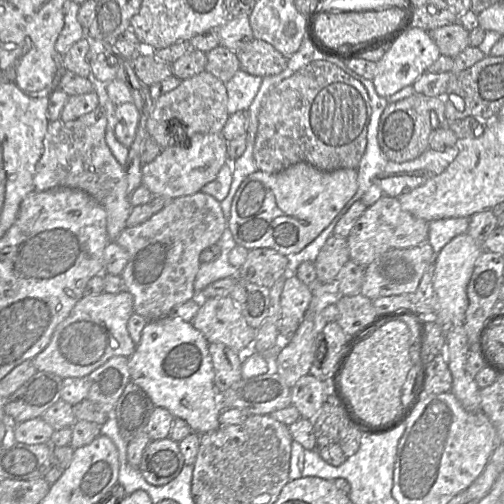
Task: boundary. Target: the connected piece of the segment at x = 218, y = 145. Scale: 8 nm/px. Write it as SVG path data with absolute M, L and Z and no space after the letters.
M196 133L183 138L177 145L162 149L152 162L143 165L141 185L147 187L153 197L177 198L192 195L213 181L228 160L227 141L221 133Z

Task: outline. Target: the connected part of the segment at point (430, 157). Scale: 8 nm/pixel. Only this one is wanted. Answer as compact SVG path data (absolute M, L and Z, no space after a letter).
M460 140L444 151L435 151L428 148L417 158L406 162L388 161L383 172L421 171L441 174L459 153Z

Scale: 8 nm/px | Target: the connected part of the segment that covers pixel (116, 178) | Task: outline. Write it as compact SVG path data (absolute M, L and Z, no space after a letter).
M101 108L75 120L50 121L43 140L43 153L36 164L33 183L35 191L59 187L81 190L93 197L106 211L106 230L110 241L127 227L132 205L127 192L123 165L113 156L106 140L107 118Z

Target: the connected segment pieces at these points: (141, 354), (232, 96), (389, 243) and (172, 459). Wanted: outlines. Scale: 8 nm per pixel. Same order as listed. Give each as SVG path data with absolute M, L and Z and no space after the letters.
M168 315L150 320L142 330L135 352L128 357L130 381L141 387L155 407L166 408L175 418L182 418L198 434L218 429L219 415L223 410L219 404L219 392L214 383L214 368L209 353L209 342L190 322L177 316Z
M238 70L235 75L225 83L228 95L227 111L229 115L239 111L247 111L258 93L259 88L262 86L263 80L275 76L277 75L261 78L250 75L243 70Z
M384 194L378 201L366 208L346 240L350 260L366 268L388 250L410 248L428 241L428 222L403 210L397 198Z
M167 437L149 442L138 469L149 484L163 486L175 479L184 465L179 443Z

